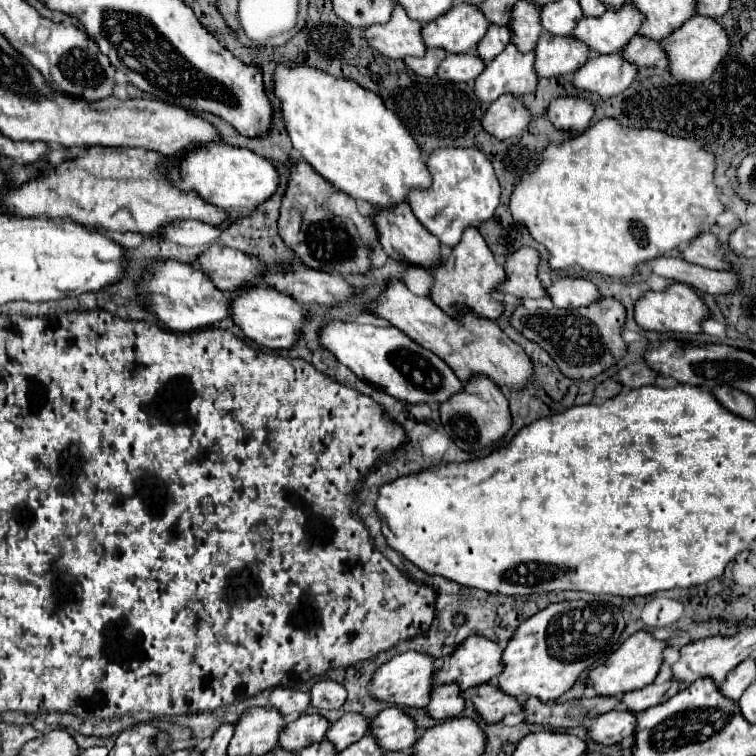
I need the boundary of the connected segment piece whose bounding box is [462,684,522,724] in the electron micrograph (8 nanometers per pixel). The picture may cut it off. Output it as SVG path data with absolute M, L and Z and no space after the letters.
M482 684L472 690L464 690L462 698L466 702L472 702L474 710L486 724L500 722L506 714L518 714L522 710L516 698L502 694L494 684Z

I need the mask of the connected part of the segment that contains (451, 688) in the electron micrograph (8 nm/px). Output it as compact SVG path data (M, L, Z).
M442 684L434 686L430 694L430 702L426 712L434 720L446 720L458 716L464 710L464 700L460 698L460 688L456 684Z

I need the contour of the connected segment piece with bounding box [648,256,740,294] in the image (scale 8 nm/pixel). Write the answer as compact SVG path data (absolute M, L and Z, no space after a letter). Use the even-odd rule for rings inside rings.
M664 256L648 264L654 268L654 274L688 284L706 294L730 294L732 290L736 290L736 286L740 286L740 278L736 278L734 272L710 270L704 266L690 264L684 258Z

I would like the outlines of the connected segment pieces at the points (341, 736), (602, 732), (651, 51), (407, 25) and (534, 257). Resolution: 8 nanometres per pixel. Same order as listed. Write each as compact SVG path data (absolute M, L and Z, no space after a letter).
M344 714L338 722L334 722L328 728L326 740L332 742L336 752L342 752L344 748L354 744L356 740L360 740L368 732L368 722L370 720L362 718L360 714Z
M610 710L588 724L588 738L596 744L616 744L634 734L636 714L628 710Z
M634 36L632 42L628 42L628 46L624 46L624 50L622 50L622 58L626 62L632 62L638 68L654 66L664 56L666 54L664 54L664 50L660 50L658 42L650 42L640 36Z
M402 6L392 10L392 18L386 24L374 24L364 28L364 40L372 50L386 58L406 58L424 56L426 48L420 36L420 24L408 18Z
M520 248L518 252L510 254L504 262L508 280L498 286L498 292L514 294L518 298L546 296L546 290L538 280L538 264L540 264L540 252L534 248Z

